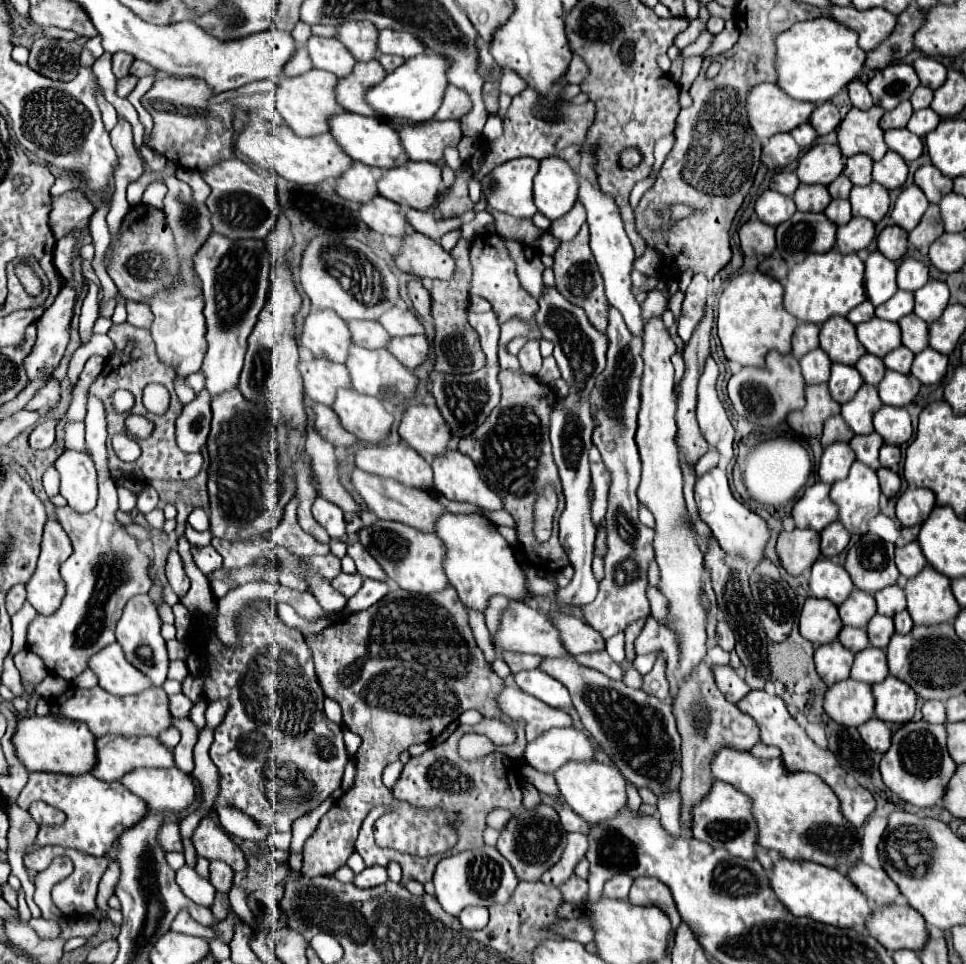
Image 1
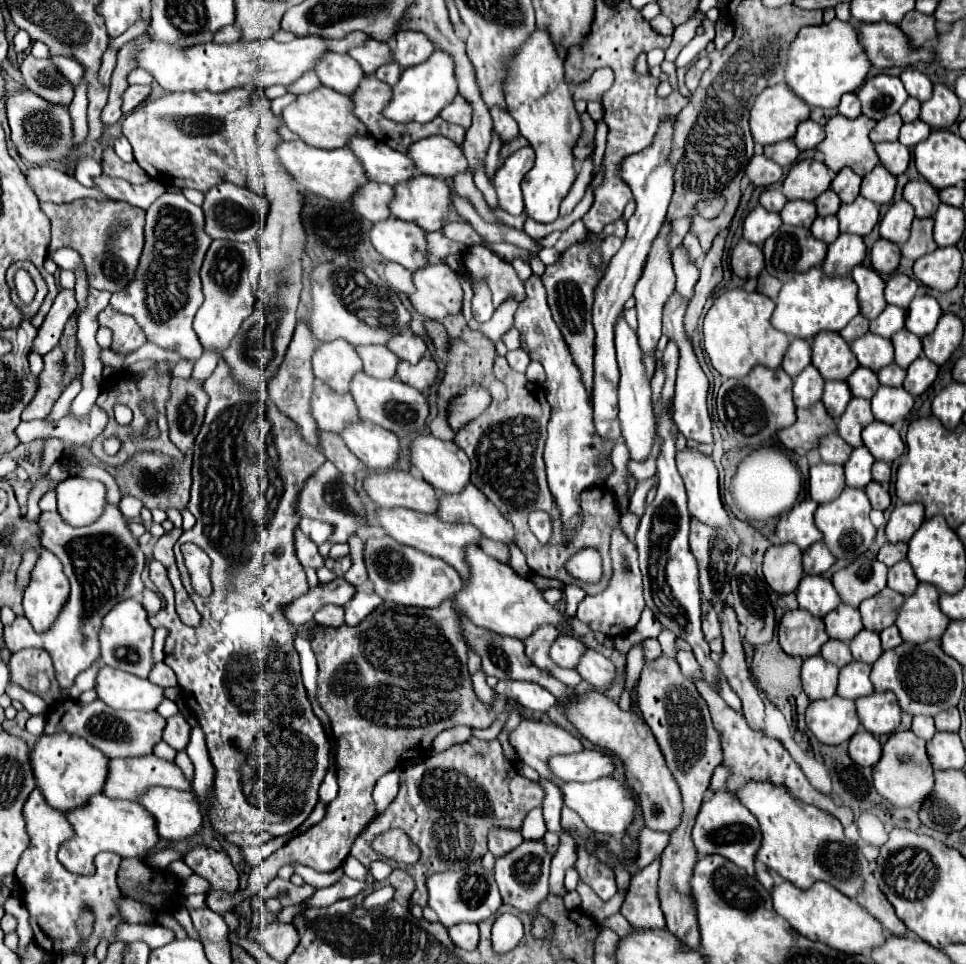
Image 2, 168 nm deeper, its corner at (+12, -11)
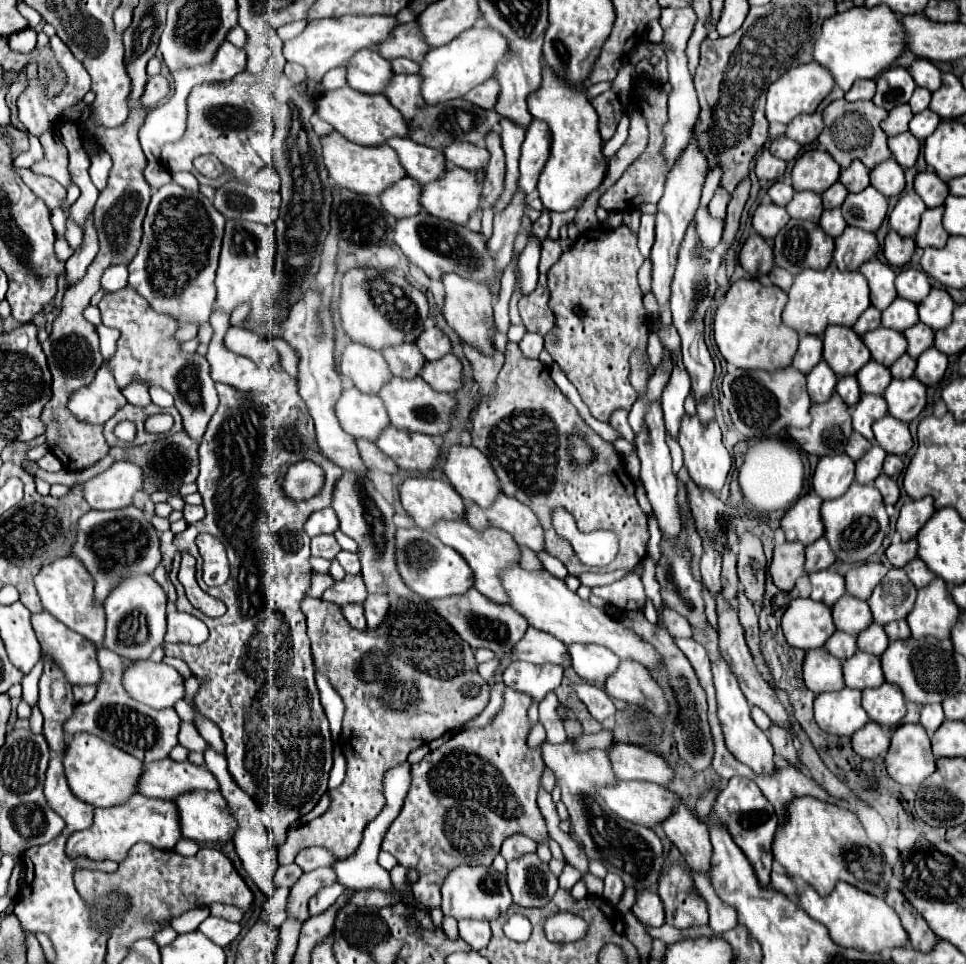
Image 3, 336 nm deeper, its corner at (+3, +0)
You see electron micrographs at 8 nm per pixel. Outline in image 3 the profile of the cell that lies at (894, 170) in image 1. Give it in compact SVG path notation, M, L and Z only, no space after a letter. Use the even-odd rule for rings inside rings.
M887 159L879 163L871 171L871 185L881 191L885 197L899 195L905 189L905 177L901 165L897 165L893 159Z

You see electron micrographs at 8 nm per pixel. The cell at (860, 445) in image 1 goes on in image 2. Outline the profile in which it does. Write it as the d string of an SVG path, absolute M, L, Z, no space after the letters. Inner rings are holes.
M864 446L856 448L852 452L852 456L850 456L850 460L844 466L844 470L846 470L846 486L864 488L872 480L870 468L872 468L874 462L876 462L874 456Z

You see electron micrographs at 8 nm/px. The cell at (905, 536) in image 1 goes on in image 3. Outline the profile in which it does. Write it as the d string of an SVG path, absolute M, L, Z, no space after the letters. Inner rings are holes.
M917 539L895 541L887 547L887 559L891 561L893 567L903 567L915 555L917 555Z

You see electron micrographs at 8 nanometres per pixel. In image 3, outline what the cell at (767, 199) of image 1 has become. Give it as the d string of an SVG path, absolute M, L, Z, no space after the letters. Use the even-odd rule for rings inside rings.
M775 203L759 205L753 215L753 227L765 239L775 237L779 233L779 229L785 227L787 221L789 221L789 213L785 211L785 207L779 207Z

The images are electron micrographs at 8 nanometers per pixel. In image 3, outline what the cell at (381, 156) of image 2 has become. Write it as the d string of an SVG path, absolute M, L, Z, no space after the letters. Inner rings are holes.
M391 137L387 139L385 145L393 147L405 173L419 183L439 179L441 173L445 171L445 157L437 149L417 145L409 137Z

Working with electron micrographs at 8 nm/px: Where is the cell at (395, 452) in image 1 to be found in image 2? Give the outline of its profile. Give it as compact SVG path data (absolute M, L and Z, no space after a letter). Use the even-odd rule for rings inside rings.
M388 470L370 474L364 490L382 508L410 508L422 514L436 514L436 490L410 472Z

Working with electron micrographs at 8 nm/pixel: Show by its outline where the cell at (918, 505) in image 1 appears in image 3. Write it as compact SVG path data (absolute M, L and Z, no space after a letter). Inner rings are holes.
M933 497L923 499L911 499L901 507L899 519L897 519L897 533L903 541L913 539L919 529L929 521L929 517L935 513L933 509Z

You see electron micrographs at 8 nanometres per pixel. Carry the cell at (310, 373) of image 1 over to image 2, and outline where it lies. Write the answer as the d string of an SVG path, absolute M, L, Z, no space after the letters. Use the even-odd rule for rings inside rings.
M320 384L312 392L312 416L318 428L324 432L340 434L348 422L358 422L358 410L350 394L338 394L326 384Z

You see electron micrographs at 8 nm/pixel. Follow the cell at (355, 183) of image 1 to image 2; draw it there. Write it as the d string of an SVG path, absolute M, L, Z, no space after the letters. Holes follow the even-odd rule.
M368 182L368 186L362 186L354 196L354 208L370 222L382 222L384 218L390 218L388 202L392 202L394 188L388 184Z

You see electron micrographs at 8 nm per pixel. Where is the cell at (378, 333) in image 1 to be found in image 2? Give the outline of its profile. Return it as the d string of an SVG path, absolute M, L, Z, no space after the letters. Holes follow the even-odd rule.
M358 346L356 352L364 362L364 372L374 378L392 378L396 374L398 358L386 346Z

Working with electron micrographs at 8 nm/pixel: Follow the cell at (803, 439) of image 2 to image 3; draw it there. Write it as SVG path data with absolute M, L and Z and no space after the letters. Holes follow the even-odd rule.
M835 393L825 403L815 403L809 409L813 421L805 429L789 427L789 435L801 445L803 451L813 455L837 455L851 435L851 415L845 401Z

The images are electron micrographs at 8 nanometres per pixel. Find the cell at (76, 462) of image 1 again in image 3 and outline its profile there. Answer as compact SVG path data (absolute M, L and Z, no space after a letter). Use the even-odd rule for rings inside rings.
M117 461L107 471L83 483L83 499L91 509L121 509L133 503L133 495L141 489L141 469L129 461Z

